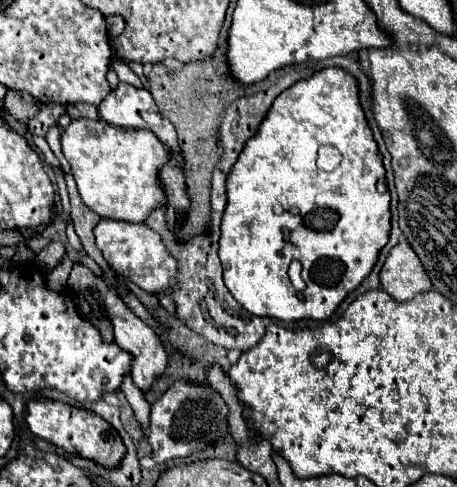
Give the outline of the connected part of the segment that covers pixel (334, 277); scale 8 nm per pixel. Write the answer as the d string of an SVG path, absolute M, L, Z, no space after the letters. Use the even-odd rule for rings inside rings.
M324 69L314 73L308 79L298 81L296 85L292 85L290 89L286 89L284 93L280 93L280 97L276 97L276 101L272 103L272 109L268 109L268 117L264 117L264 123L260 123L260 129L256 131L256 137L248 139L248 145L244 145L236 165L232 167L232 173L228 175L226 181L226 195L228 195L228 205L224 209L222 215L222 237L220 237L220 249L218 249L218 257L222 261L224 267L224 283L228 287L228 291L232 293L232 297L250 313L258 315L258 317L276 317L276 319L284 319L284 321L298 321L298 319L328 319L334 309L338 307L338 303L352 291L356 289L362 279L372 271L380 249L386 245L388 235L390 235L390 193L384 189L378 189L378 183L384 181L384 165L382 165L382 155L378 151L378 145L372 137L372 131L366 123L364 111L358 103L358 85L356 79L342 71L342 69ZM322 145L332 145L340 151L342 161L334 171L322 171L316 167L316 155L318 149ZM292 261L300 261L302 265L302 279L306 281L306 291L296 291L288 279L288 267Z

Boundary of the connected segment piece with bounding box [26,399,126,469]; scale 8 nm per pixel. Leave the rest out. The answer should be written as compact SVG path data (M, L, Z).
M40 399L40 401L32 401L28 405L26 423L28 423L32 435L46 439L48 443L64 449L66 453L86 457L102 467L108 467L108 469L116 469L126 455L126 445L124 445L122 437L116 433L116 429L110 423L106 423L104 419L100 419L98 415L84 411L84 409L68 407L58 401Z

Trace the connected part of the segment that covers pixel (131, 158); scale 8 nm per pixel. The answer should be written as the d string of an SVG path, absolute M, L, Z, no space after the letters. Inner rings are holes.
M76 119L62 133L62 151L72 165L84 205L100 217L144 223L154 209L166 207L168 197L160 185L160 169L170 163L172 155L152 131L120 129L102 119Z

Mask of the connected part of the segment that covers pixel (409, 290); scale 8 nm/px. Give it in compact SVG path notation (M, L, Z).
M400 239L388 253L380 271L380 283L382 289L386 289L396 301L408 301L432 287L418 255L412 251L406 239Z

